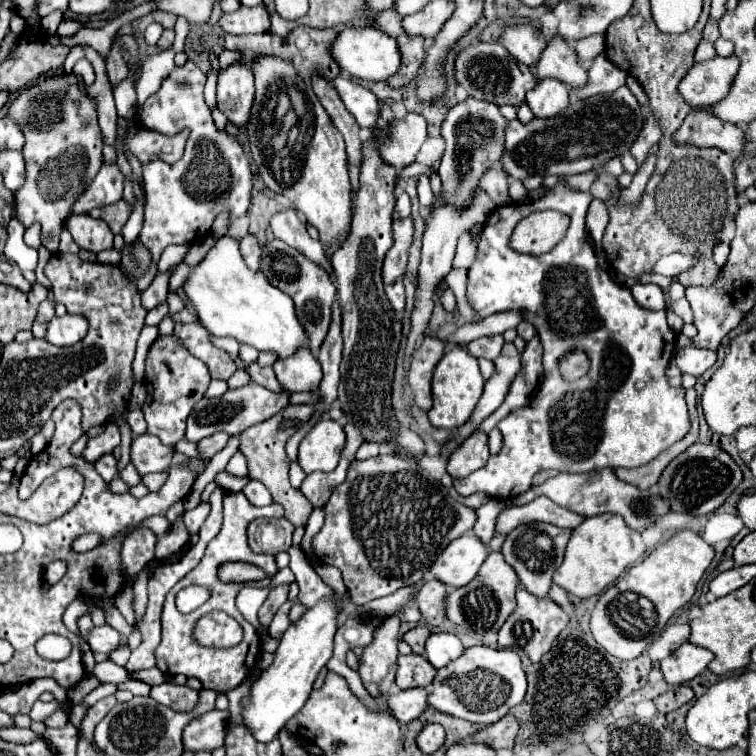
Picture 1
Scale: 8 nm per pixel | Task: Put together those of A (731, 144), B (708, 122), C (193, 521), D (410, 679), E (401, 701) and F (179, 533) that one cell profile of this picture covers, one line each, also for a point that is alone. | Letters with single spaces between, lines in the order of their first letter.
A B
C
D
E
F

